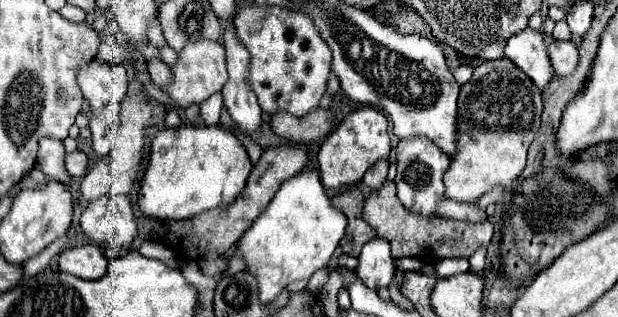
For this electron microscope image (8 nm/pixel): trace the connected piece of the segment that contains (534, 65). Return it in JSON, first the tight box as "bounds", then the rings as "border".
{"bounds":[504,29,554,91],"border":[[[524,29],[512,35],[506,41],[504,57],[512,61],[518,69],[522,69],[540,91],[544,91],[554,77],[548,61],[548,53],[546,53],[546,43],[540,31]]]}

